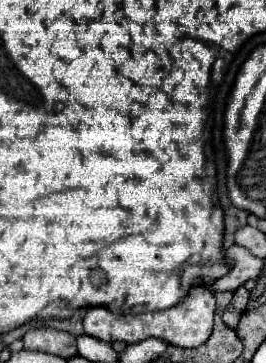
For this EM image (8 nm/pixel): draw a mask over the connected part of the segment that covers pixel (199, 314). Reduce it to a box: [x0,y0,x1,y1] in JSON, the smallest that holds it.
[83,287,215,347]

